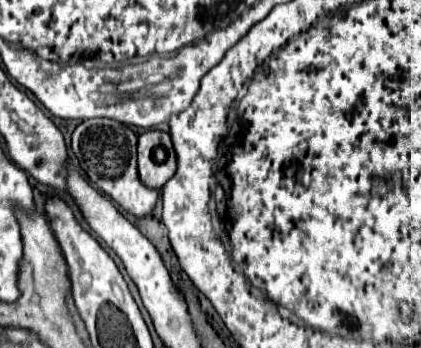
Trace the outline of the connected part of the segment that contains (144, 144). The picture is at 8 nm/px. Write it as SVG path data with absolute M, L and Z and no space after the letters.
M144 131L138 137L138 173L146 187L160 189L176 171L176 153L170 135Z

